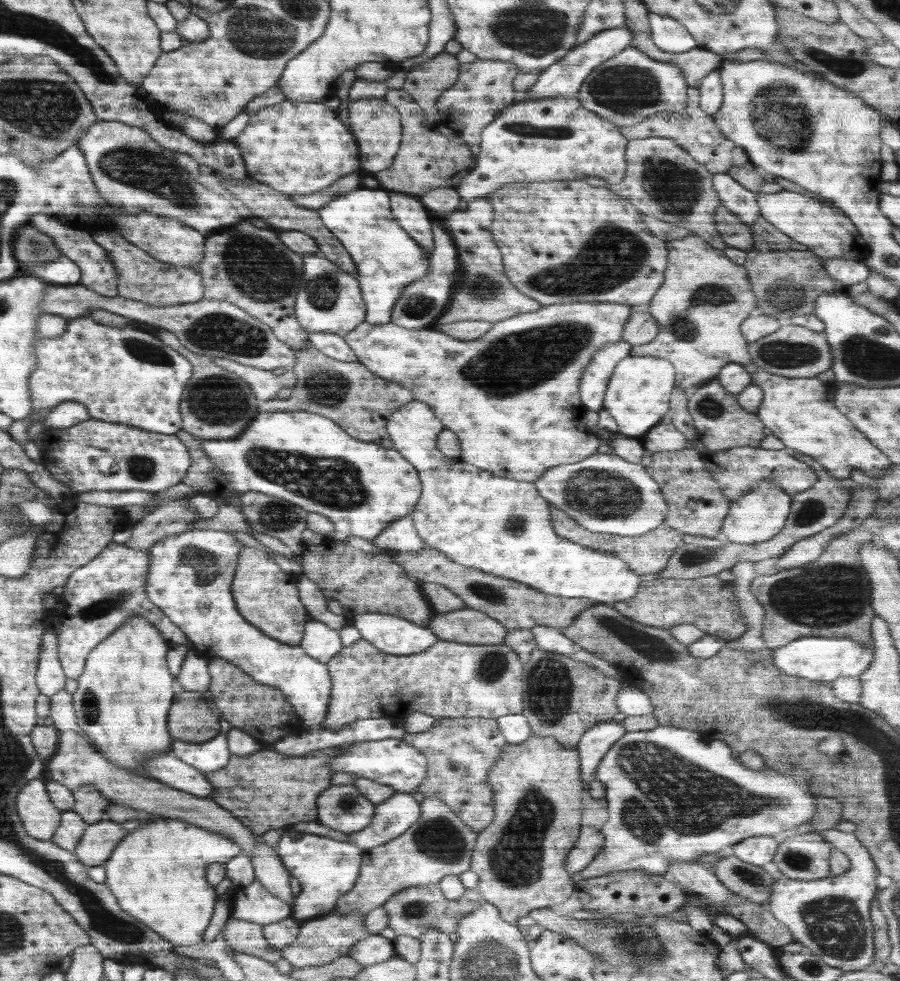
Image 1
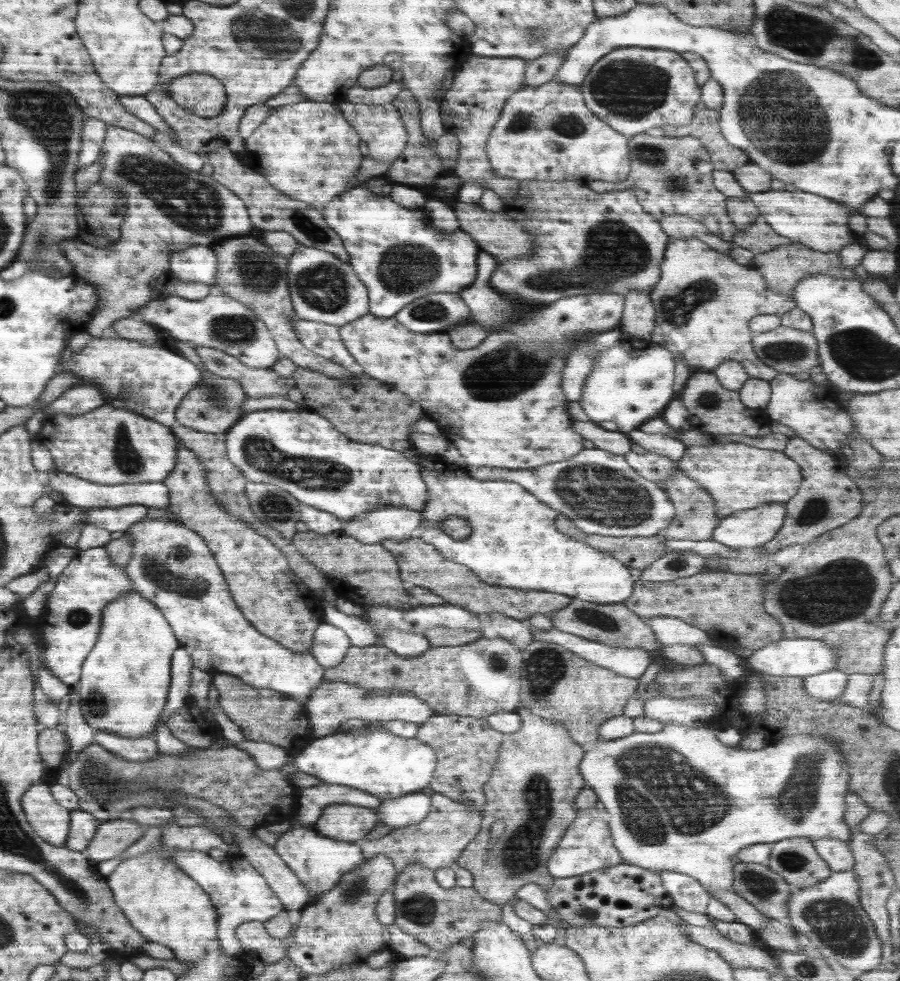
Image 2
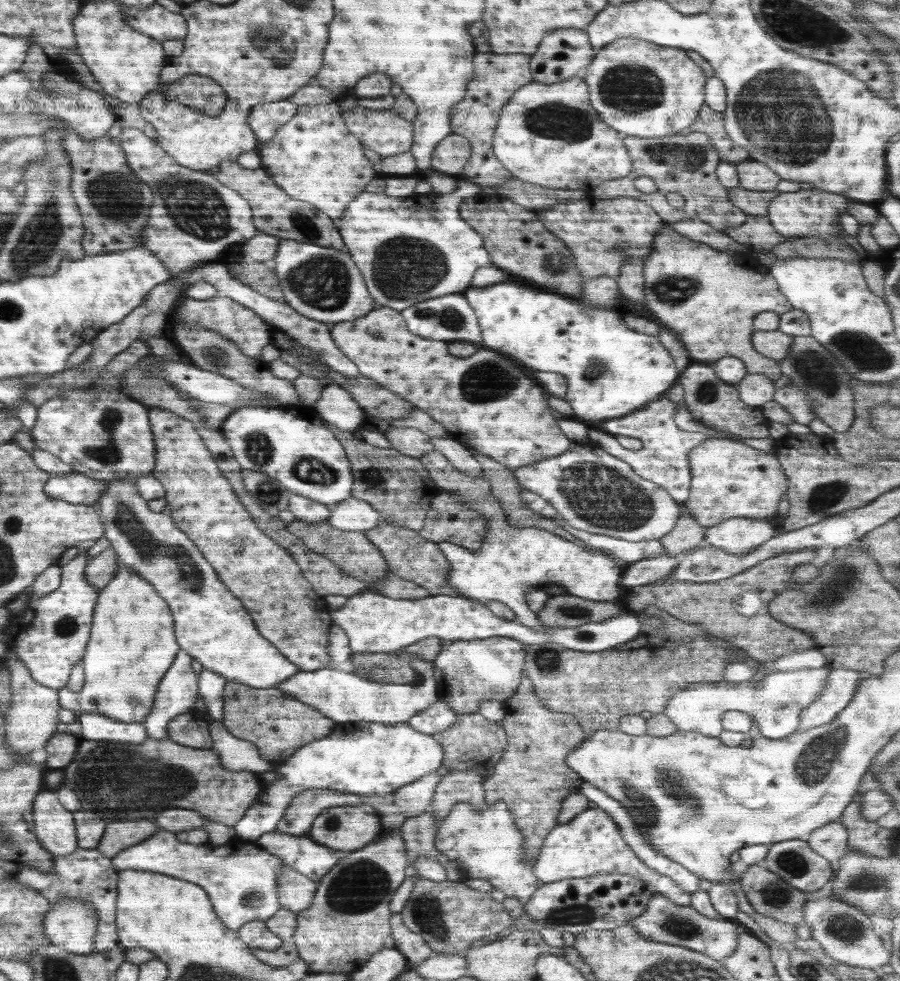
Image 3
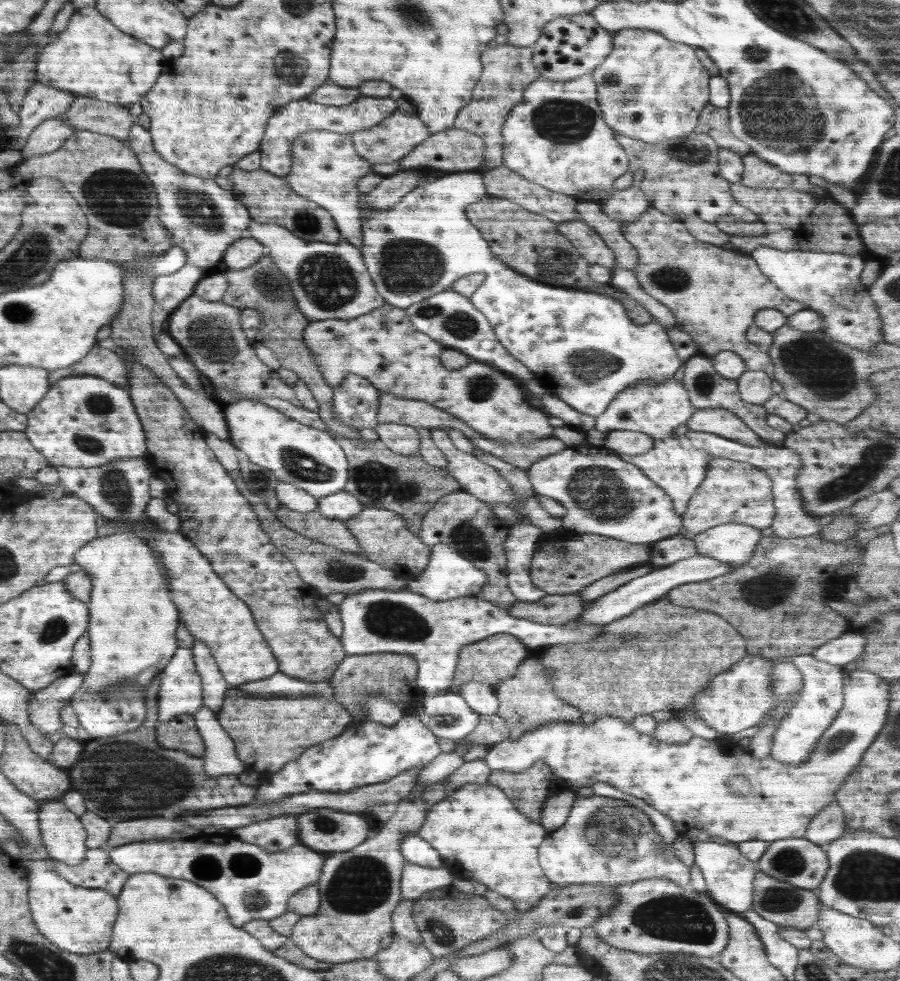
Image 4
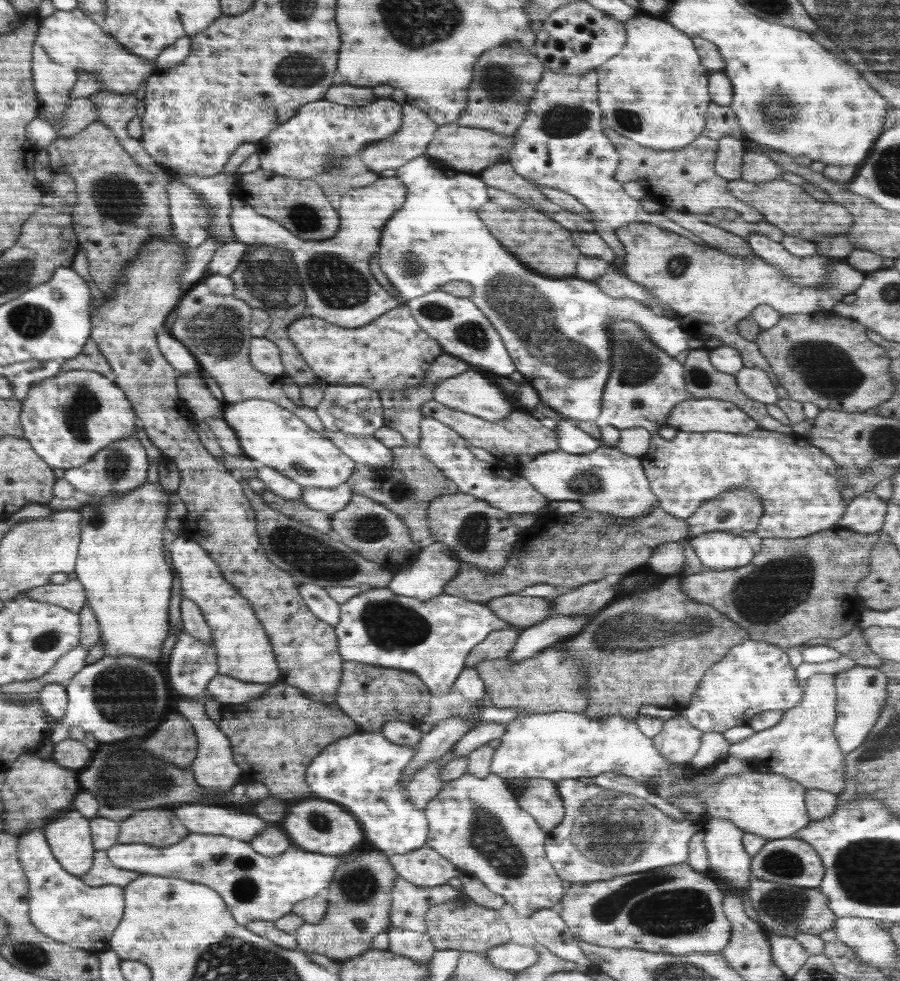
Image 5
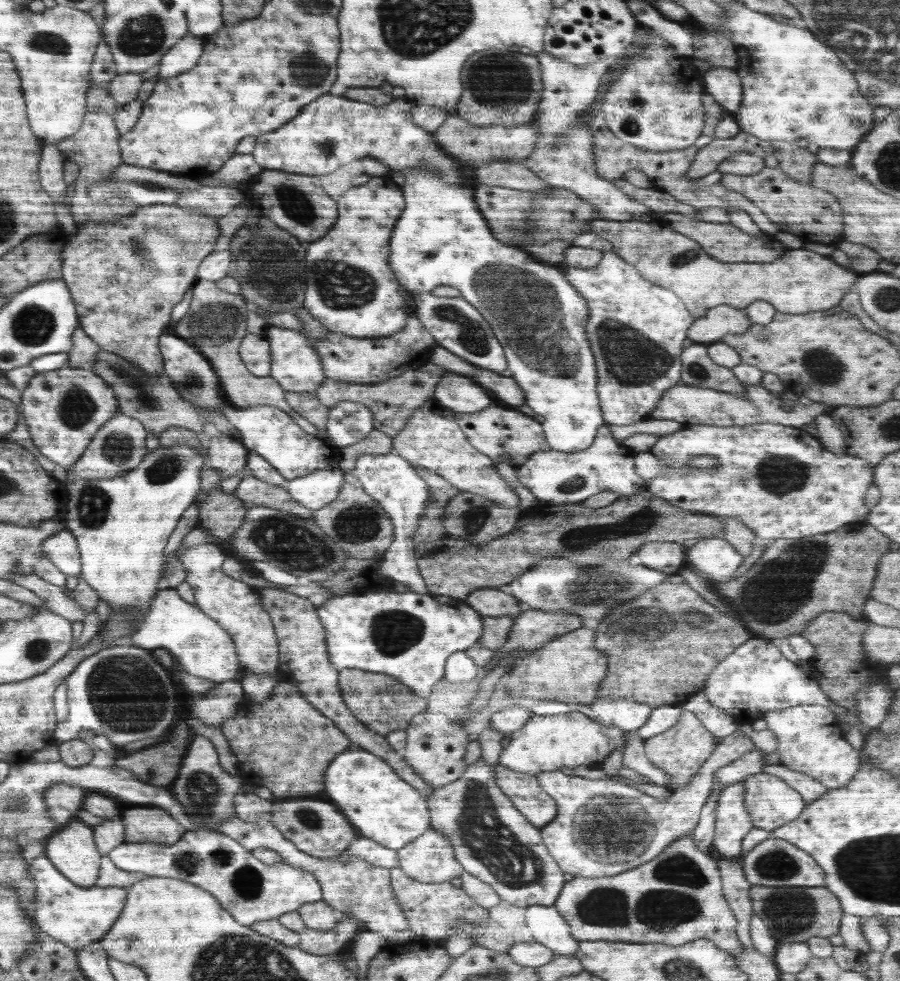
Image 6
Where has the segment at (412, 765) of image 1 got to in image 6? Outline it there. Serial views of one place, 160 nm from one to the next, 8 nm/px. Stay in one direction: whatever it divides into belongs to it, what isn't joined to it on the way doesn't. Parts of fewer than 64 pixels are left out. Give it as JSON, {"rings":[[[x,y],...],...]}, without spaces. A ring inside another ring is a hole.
{"rings":[[[351,744],[324,773],[324,791],[364,837],[398,850],[431,828],[427,799],[400,779],[383,758]]]}

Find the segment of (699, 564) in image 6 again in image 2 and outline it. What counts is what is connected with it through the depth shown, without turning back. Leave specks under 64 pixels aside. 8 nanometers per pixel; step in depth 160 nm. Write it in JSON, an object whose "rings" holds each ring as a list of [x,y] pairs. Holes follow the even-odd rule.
{"rings":[[[766,503],[722,518],[711,538],[729,548],[763,546],[782,528],[787,512],[785,503]]]}

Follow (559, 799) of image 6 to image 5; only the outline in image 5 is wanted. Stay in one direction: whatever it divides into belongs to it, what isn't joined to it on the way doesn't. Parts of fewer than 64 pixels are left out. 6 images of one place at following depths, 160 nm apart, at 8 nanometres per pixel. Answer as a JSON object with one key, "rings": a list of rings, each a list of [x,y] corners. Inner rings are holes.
{"rings":[[[814,674],[805,681],[802,701],[800,705],[784,711],[780,722],[775,726],[759,732],[753,732],[744,740],[729,744],[729,756],[752,761],[754,759],[766,759],[772,766],[775,774],[780,777],[794,780],[808,789],[823,790],[838,795],[844,790],[844,762],[845,754],[841,752],[837,738],[834,736],[836,720],[836,687],[835,676],[832,674]],[[580,780],[555,782],[563,800],[564,818],[547,832],[544,848],[557,877],[571,883],[608,879],[687,862],[689,842],[703,824],[656,814],[639,796]]]}

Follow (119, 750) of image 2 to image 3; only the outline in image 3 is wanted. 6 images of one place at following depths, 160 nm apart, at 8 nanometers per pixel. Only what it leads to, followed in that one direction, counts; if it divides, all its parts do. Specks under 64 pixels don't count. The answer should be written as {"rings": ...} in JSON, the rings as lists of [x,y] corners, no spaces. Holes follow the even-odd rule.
{"rings":[[[82,713],[79,716],[82,739],[97,741],[118,741],[140,744],[146,740],[147,732],[143,723],[120,722],[96,713]]]}

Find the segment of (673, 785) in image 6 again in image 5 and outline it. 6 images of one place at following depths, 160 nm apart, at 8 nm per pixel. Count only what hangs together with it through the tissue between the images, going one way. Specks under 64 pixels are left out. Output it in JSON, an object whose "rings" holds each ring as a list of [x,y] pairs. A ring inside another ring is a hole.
{"rings":[[[679,714],[664,721],[660,734],[651,741],[670,762],[689,763],[698,752],[703,732]]]}

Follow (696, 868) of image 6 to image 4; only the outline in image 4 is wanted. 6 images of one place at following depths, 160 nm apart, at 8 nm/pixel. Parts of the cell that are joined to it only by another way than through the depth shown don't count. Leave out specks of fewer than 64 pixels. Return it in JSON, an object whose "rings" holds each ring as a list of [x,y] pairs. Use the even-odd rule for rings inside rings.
{"rings":[[[662,877],[614,887],[619,896],[616,906],[588,927],[602,942],[640,954],[684,953],[715,959],[728,944],[729,926],[724,912],[707,892],[699,893]]]}

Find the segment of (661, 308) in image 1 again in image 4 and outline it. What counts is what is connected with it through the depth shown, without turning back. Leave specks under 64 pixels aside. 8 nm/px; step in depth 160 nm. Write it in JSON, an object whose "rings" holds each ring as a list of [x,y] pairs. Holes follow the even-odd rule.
{"rings":[[[652,206],[648,207],[636,222],[621,228],[621,233],[637,250],[638,262],[634,271],[640,289],[675,314],[676,326],[690,334],[692,340],[699,346],[700,354],[710,357],[724,351],[736,353],[743,358],[748,371],[764,371],[773,379],[773,360],[764,347],[748,341],[745,332],[759,310],[776,309],[788,317],[806,309],[806,304],[792,300],[781,292],[759,269],[752,257],[699,241],[686,231],[682,221],[675,221]]]}

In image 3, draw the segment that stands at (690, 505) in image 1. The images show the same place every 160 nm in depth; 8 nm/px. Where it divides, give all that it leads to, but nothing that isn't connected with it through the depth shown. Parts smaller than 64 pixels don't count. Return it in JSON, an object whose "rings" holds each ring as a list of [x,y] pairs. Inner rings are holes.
{"rings":[[[683,509],[676,526],[659,539],[663,546],[662,554],[681,557],[686,552],[696,549],[703,545],[707,529],[694,520],[691,510]]]}

